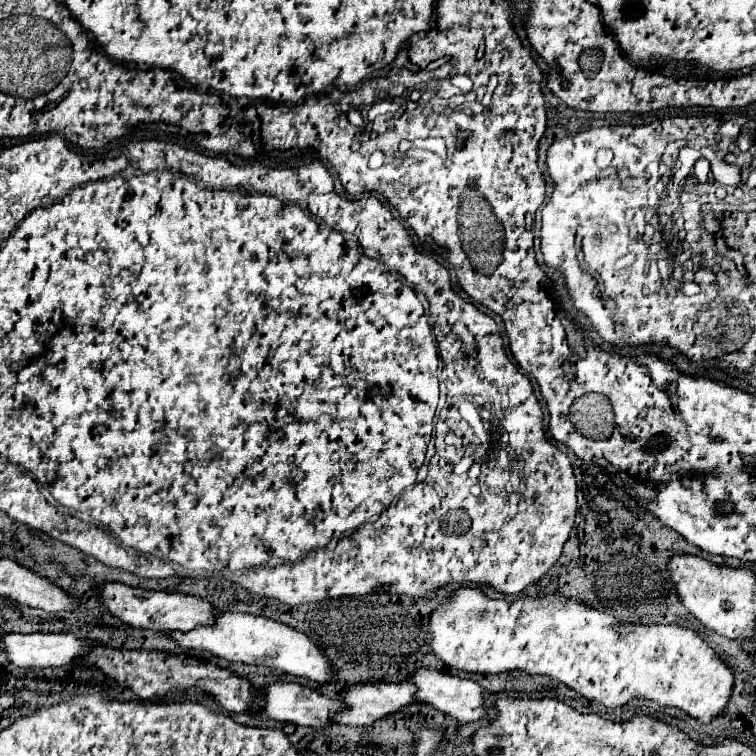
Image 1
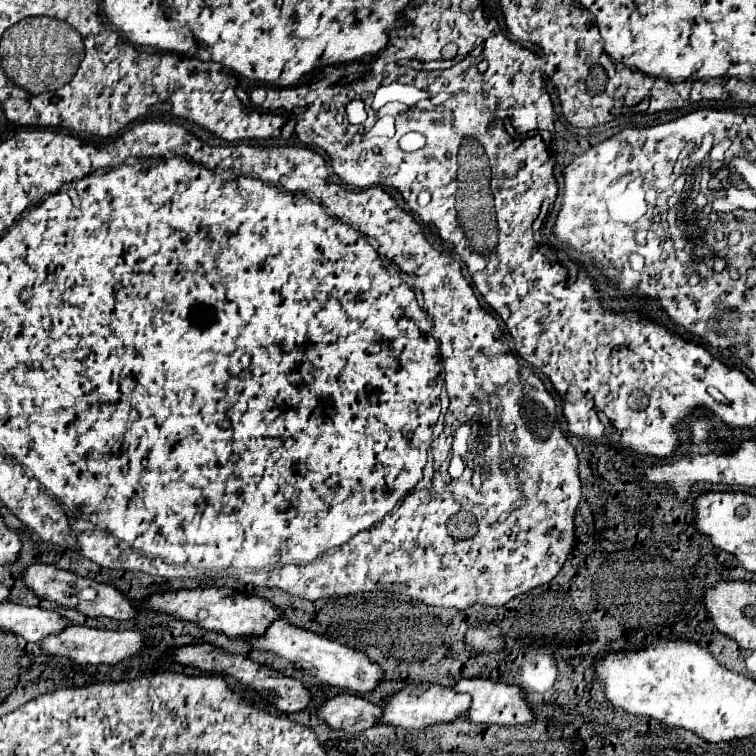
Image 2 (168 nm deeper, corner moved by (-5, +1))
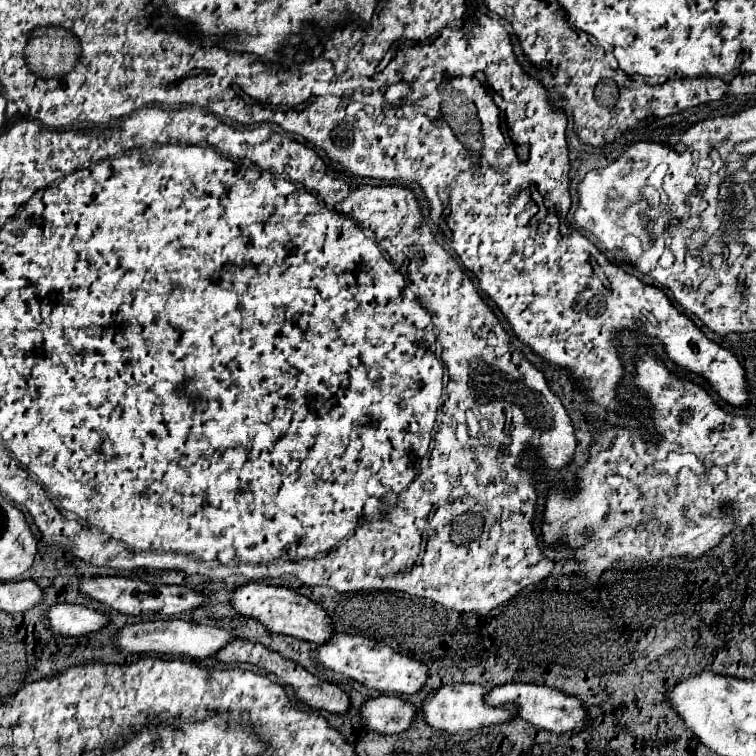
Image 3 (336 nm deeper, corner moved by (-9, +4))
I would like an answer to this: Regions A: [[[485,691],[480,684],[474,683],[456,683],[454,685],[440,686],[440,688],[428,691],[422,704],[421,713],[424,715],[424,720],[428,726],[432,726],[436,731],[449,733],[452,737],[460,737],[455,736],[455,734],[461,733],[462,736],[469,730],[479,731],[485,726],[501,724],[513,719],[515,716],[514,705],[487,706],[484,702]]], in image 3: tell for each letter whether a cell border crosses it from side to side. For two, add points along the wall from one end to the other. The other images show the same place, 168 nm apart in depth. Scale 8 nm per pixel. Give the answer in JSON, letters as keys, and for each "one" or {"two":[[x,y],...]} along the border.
{"A":"one"}

